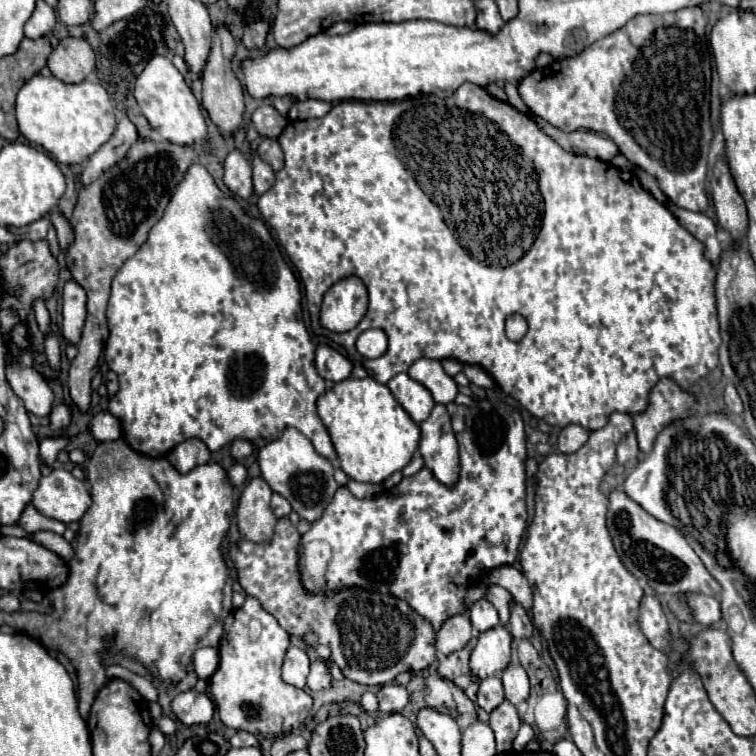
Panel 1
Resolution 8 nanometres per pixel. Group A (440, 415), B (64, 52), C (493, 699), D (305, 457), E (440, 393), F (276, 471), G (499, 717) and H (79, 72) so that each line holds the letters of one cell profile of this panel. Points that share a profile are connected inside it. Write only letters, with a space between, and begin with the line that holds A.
A
B H
C
D F
E
G

